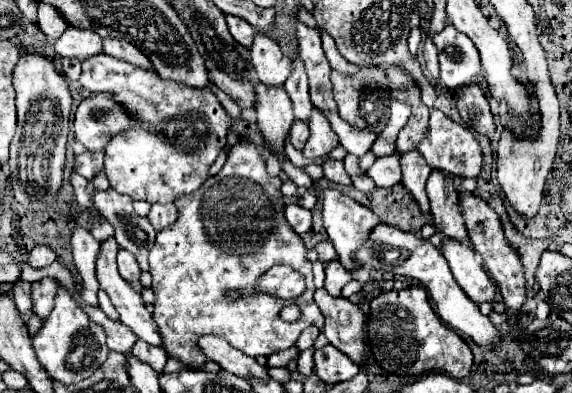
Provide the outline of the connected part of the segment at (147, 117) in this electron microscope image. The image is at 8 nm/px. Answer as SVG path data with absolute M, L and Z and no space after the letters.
M106 54L82 62L80 84L94 94L110 92L136 118L136 126L116 134L104 150L104 174L116 192L132 196L132 200L168 204L202 186L208 168L226 146L226 132L232 124L210 90L162 80L156 72L142 68L132 70L128 62Z

